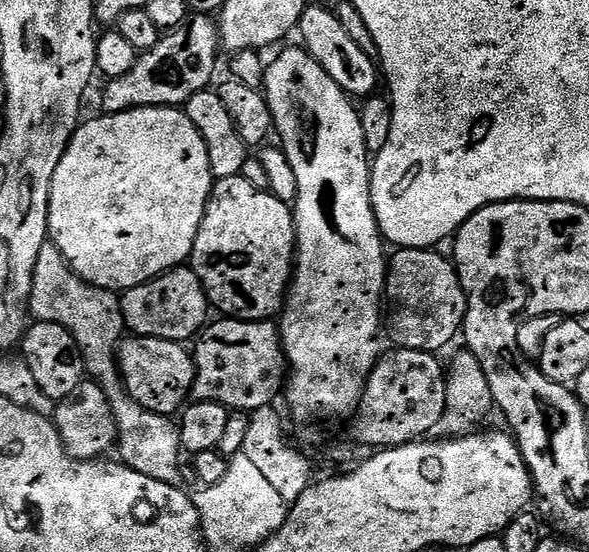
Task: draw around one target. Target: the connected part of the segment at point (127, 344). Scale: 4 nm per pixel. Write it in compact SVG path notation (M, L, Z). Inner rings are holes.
M129 336L120 343L117 360L122 382L125 383L127 392L143 408L147 408L156 414L176 415L190 401L193 393L193 381L197 375L197 364L192 353L185 351L186 347L180 342L171 340L159 340L158 338L139 338Z

